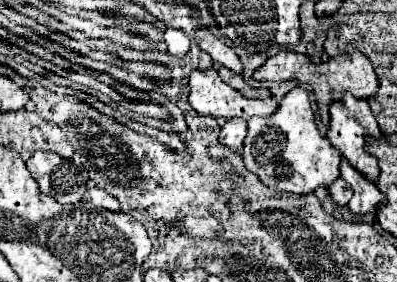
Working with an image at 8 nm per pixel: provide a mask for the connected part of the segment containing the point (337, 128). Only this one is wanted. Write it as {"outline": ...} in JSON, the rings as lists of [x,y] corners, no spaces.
{"outline":[[[342,92],[342,96],[330,104],[330,126],[328,126],[328,140],[332,142],[332,146],[336,146],[342,156],[362,174],[366,174],[370,180],[376,180],[378,176],[378,160],[376,156],[368,154],[364,150],[364,136],[372,134],[372,136],[380,136],[380,128],[376,118],[372,116],[372,110],[368,106],[368,102],[364,98],[354,98],[350,92]]]}

